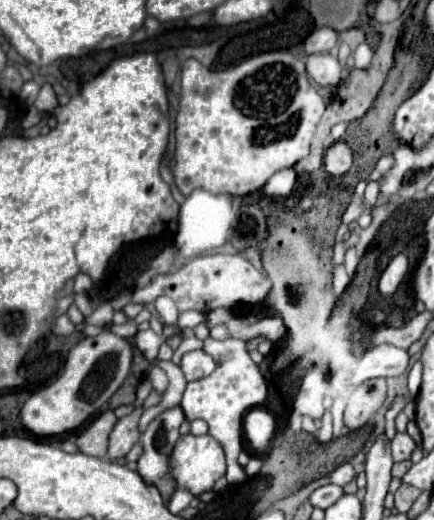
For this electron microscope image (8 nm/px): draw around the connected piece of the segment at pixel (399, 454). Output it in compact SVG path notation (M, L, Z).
M397 432L395 438L393 438L393 460L399 462L399 460L409 460L411 458L411 452L415 450L415 442L411 440L409 434L405 432Z

